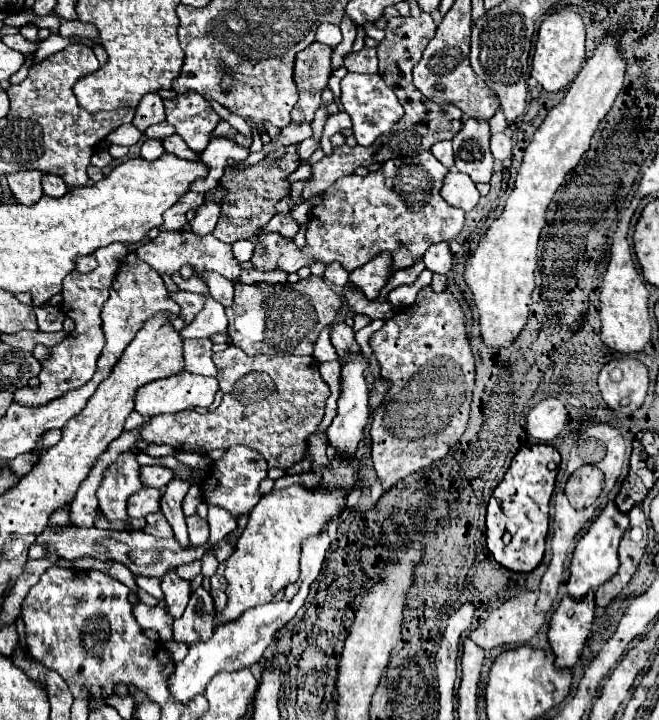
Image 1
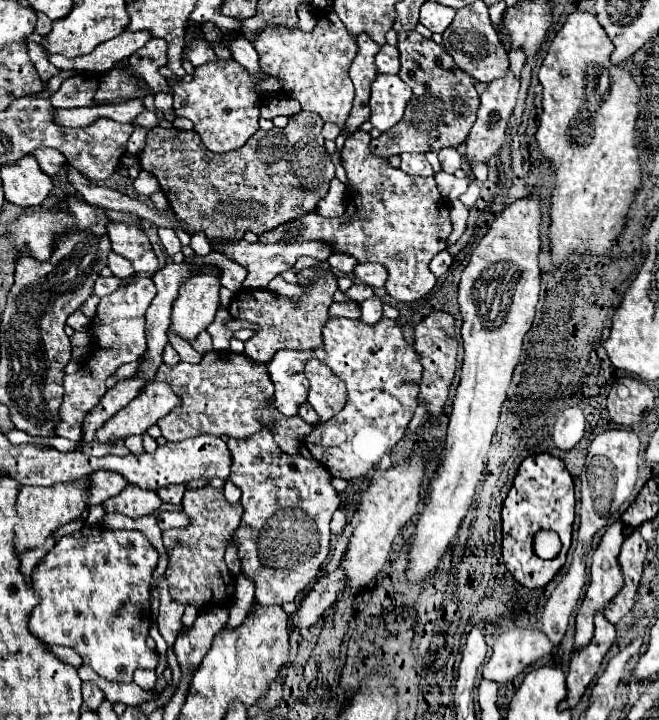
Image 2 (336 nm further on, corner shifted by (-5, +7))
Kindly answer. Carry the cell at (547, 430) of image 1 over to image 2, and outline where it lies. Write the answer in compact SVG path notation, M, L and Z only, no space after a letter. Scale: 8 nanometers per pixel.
M568 407L556 421L552 439L558 449L570 451L584 435L584 415L580 407Z

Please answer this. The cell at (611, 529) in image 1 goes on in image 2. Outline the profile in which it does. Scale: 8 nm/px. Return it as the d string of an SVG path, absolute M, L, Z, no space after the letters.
M618 521L618 523L612 523L606 529L598 549L594 551L590 585L586 589L586 597L584 597L584 601L582 601L580 609L578 609L578 615L576 615L576 641L574 641L574 649L576 651L584 649L586 645L590 645L590 641L594 637L594 613L604 609L618 595L618 591L624 585L624 577L622 577L622 571L620 571L620 565L618 565L618 553L620 553L622 543L624 543L624 533L622 533L622 523Z

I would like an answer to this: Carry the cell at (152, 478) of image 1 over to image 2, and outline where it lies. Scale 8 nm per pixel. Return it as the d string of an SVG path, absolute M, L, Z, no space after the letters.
M98 471L94 475L90 475L88 479L88 499L86 503L88 505L100 505L104 503L106 499L118 495L122 489L124 489L126 481L122 477L118 477L116 473L106 473L106 471Z

